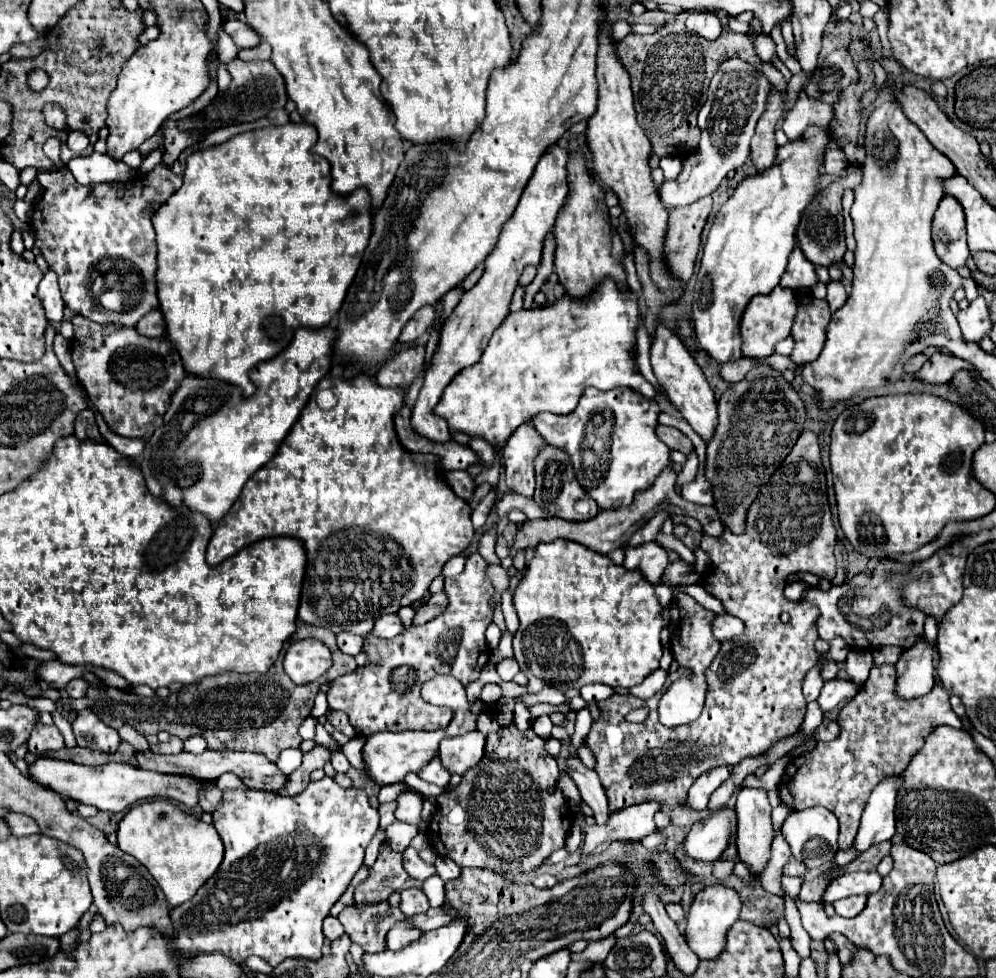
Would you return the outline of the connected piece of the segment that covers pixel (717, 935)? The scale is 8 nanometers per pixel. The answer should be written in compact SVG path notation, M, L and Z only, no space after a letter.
M709 884L701 892L697 892L697 896L695 896L693 904L691 904L691 910L689 910L689 918L687 918L687 932L685 932L685 936L687 936L689 948L701 960L715 958L725 946L725 932L739 918L739 910L741 910L741 898L735 892L735 888L731 888L731 886Z

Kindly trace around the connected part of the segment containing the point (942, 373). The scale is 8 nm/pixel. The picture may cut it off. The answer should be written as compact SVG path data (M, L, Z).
M933 354L929 358L929 362L925 362L923 368L915 374L915 378L921 384L941 386L941 384L947 384L949 376L953 376L953 372L960 369L974 370L979 375L979 372L975 370L971 363L961 358L949 358L947 354Z

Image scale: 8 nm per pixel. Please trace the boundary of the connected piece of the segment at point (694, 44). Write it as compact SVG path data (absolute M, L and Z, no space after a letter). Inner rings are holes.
M723 28L721 36L713 42L701 38L699 34L683 34L679 42L669 42L669 32L665 30L657 30L649 36L629 34L617 44L617 48L623 66L631 74L639 126L647 132L653 146L653 156L649 160L651 168L657 168L659 160L665 156L685 158L695 150L701 134L697 126L697 112L707 100L713 74L725 60L739 56L741 60L753 64L759 72L763 66L745 34L737 34L727 28Z

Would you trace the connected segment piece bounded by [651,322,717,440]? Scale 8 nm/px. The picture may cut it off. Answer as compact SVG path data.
M663 322L657 324L651 340L651 366L655 372L657 382L661 388L665 388L665 394L673 402L673 406L683 414L683 418L691 424L691 428L703 438L709 440L713 436L713 428L717 426L717 402L713 396L713 390L709 388L701 368L685 348L685 344L679 340L679 336L667 328Z

